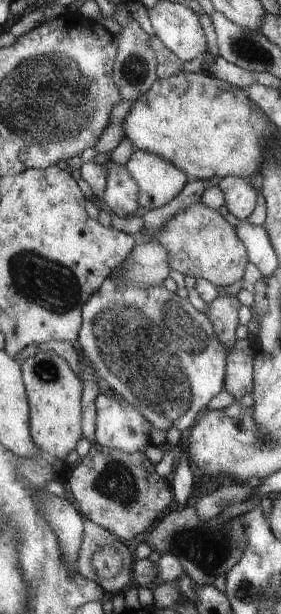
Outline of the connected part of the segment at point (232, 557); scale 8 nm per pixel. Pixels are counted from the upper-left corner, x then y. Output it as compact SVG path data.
M188 504L184 509L172 511L161 521L156 522L149 530L147 543L150 549L160 553L172 553L179 559L192 581L198 587L213 584L218 575L227 575L228 571L240 561L246 549L246 533L244 533L242 515L233 518L216 516L208 521L199 519L194 505Z

